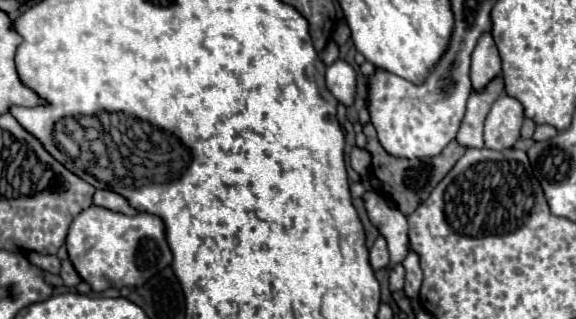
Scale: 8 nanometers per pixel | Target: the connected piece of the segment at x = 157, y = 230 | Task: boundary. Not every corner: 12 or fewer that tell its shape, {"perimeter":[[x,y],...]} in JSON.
{"perimeter":[[90,205],[66,249],[94,293],[172,263],[164,223]]}

